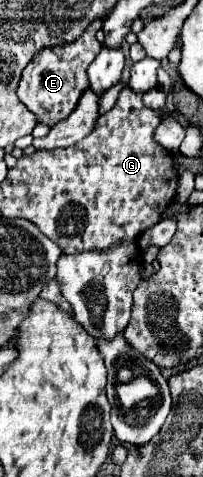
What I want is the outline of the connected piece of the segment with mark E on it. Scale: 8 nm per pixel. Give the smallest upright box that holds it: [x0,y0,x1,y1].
[18,18,102,126]

